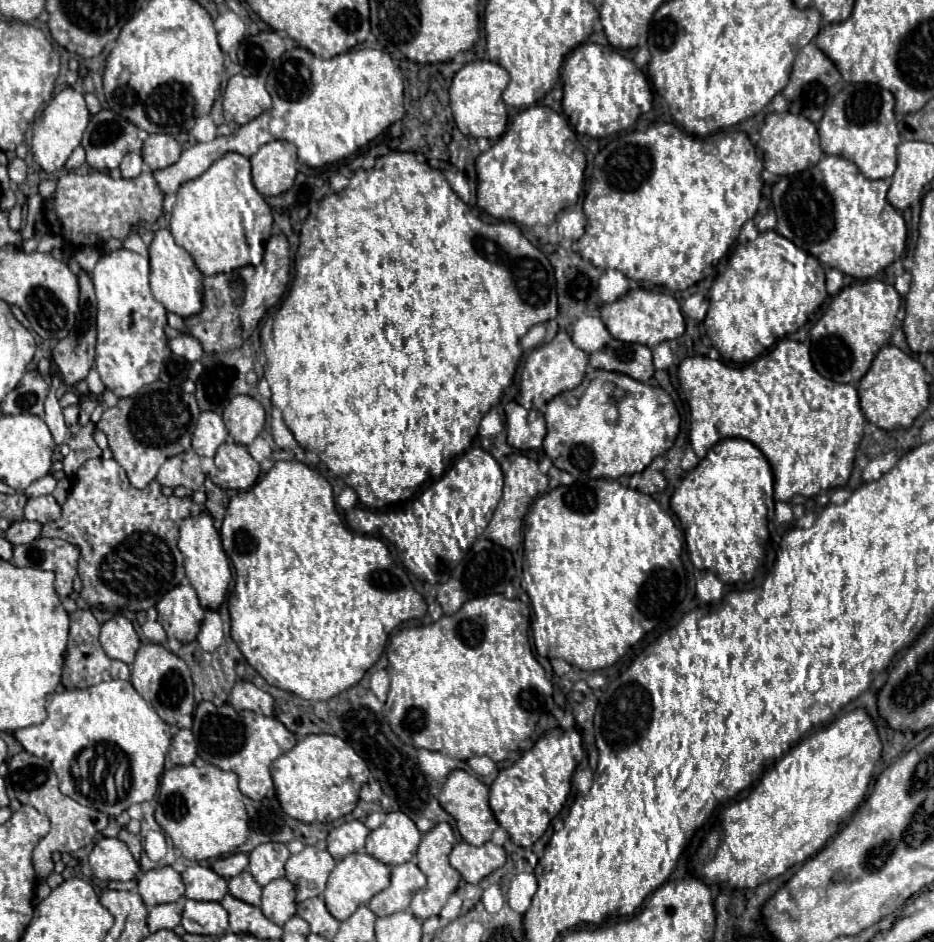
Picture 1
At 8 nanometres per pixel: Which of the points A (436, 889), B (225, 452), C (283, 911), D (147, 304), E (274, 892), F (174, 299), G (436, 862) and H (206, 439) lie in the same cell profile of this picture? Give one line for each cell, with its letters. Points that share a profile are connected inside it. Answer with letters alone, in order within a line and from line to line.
A G
B
C E
D
F
H

